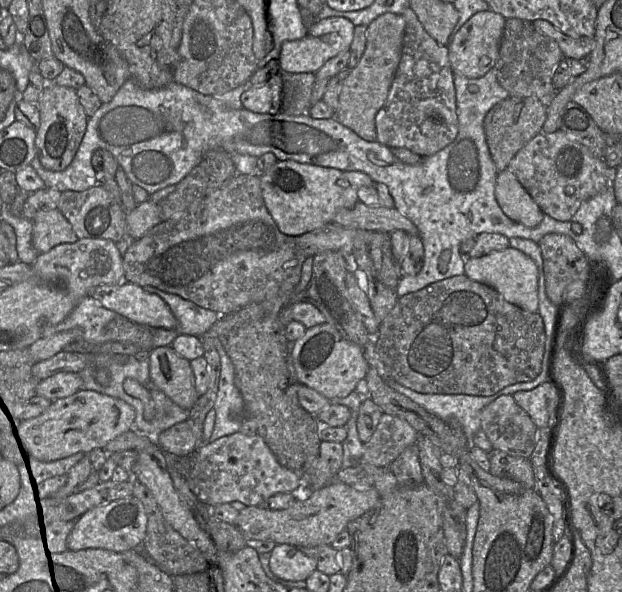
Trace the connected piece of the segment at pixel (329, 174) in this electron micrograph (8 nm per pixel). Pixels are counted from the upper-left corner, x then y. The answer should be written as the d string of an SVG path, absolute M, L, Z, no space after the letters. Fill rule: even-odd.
M294 160L277 161L259 178L266 209L279 230L290 236L299 236L333 223L340 209L352 208L359 202L358 190L373 182L363 172L342 171Z

